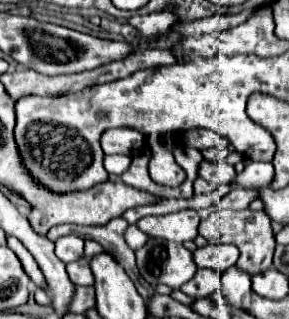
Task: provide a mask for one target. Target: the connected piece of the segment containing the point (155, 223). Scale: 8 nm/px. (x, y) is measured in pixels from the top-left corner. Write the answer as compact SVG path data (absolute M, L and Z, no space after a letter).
M183 209L161 217L143 217L137 227L149 237L161 237L175 243L193 241L197 237L199 215L195 209Z

